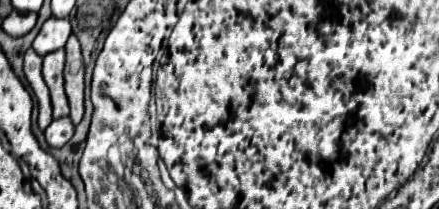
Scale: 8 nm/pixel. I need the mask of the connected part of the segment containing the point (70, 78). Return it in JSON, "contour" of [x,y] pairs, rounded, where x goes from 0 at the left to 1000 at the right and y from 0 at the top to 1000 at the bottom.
{"contour":[[[171,167],[157,177],[153,215],[153,311],[148,311],[148,435],[162,502],[162,579],[180,598],[194,541],[194,301],[185,263],[185,215]]]}

